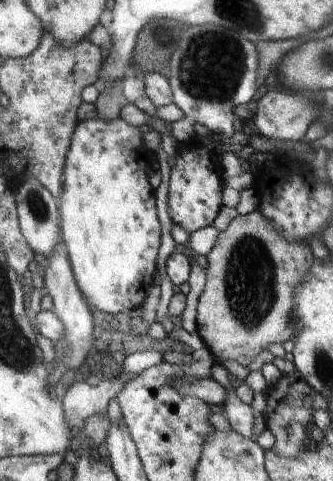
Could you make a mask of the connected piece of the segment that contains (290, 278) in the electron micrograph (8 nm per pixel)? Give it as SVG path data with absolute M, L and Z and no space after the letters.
M259 209L246 215L237 215L227 226L219 231L217 243L206 255L205 286L197 300L197 334L213 352L213 356L248 366L257 356L267 350L270 344L285 344L293 334L293 324L289 320L295 308L297 291L305 284L313 266L313 252L305 240L287 240L273 228L268 217Z

